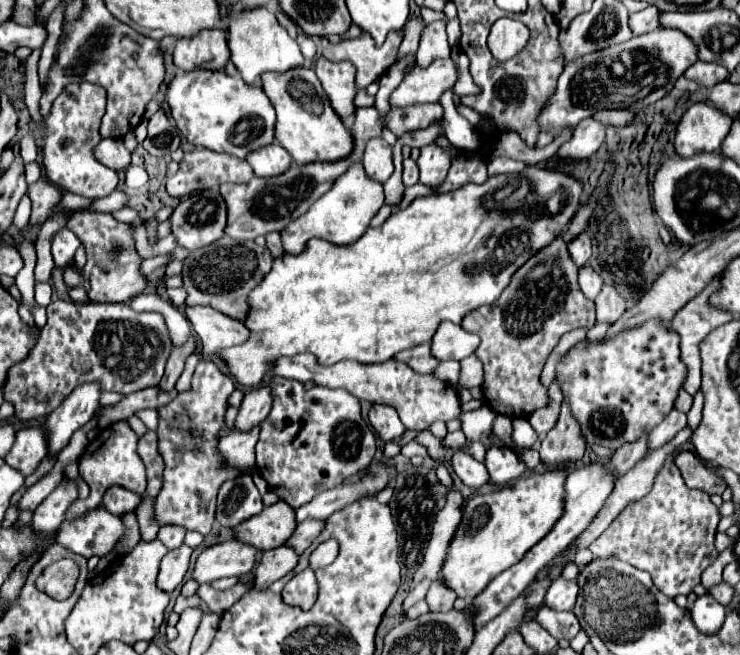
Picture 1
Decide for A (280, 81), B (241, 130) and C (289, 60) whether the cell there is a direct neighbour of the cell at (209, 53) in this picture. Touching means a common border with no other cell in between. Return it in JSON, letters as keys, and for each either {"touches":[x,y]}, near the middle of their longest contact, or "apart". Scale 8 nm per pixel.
{"A":"apart","B":{"touches":[199,68]},"C":{"touches":[228,45]}}

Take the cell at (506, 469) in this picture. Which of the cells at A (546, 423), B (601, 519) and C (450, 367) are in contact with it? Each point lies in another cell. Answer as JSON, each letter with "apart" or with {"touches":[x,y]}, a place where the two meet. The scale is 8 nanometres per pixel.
{"A":"apart","B":"apart","C":"apart"}

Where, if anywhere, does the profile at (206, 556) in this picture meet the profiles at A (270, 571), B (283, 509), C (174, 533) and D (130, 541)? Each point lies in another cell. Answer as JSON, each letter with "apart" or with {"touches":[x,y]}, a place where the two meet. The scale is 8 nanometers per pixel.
{"A":{"touches":[256,562]},"B":{"touches":[247,544]},"C":"apart","D":"apart"}

